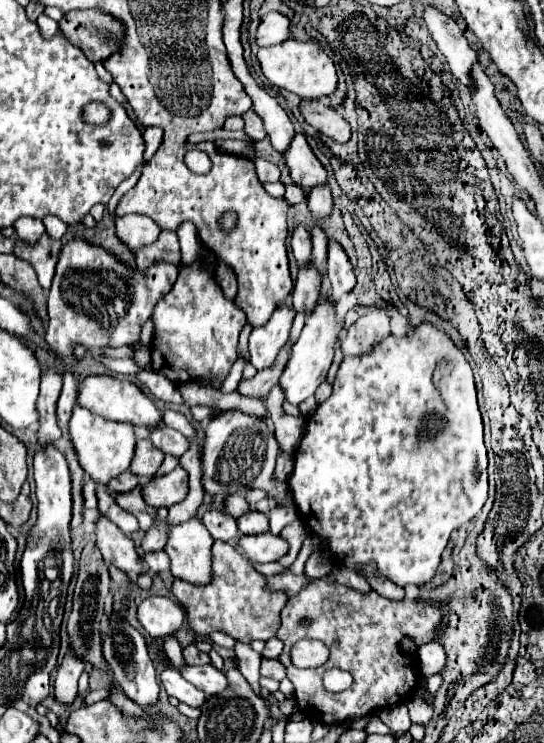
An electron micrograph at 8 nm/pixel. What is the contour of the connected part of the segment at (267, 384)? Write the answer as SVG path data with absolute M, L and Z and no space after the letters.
M287 342L283 346L283 350L277 354L277 360L275 360L273 366L269 366L265 370L259 370L255 374L255 378L251 378L251 380L241 380L237 390L245 396L255 396L259 400L265 398L269 394L269 390L279 382L285 366L289 362L289 356L291 356L291 342Z

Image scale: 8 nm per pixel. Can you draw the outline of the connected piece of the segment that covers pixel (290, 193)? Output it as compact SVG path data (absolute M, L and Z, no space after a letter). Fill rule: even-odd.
M291 184L291 186L287 186L287 192L285 192L285 196L287 196L287 202L289 204L299 204L299 202L303 202L305 198L307 198L307 194L305 194L305 190L301 188L301 186L297 186L297 184Z

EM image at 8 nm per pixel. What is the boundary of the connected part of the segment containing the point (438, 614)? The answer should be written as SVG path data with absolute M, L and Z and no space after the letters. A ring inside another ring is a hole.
M327 578L313 580L295 598L287 600L285 608L281 610L281 626L279 626L277 634L275 634L284 644L283 652L277 656L277 660L287 668L287 678L295 686L297 710L303 716L323 720L321 724L339 724L339 722L345 722L345 720L369 716L371 712L383 710L383 708L393 706L393 704L407 702L411 692L415 690L415 686L419 682L419 662L417 662L417 658L413 658L411 652L403 652L401 640L405 636L409 636L409 638L415 640L417 646L429 644L437 636L441 620L443 620L441 608L435 606L435 604L423 602L423 600L407 600L407 598L403 598L399 602L393 602L393 600L387 600L387 598L379 596L375 590L357 592L357 590L341 586L337 582L329 582ZM303 638L321 640L329 648L329 660L323 666L319 666L319 668L295 668L291 664L291 658L289 658L291 646L295 642L303 640ZM329 668L341 668L341 670L351 672L351 676L355 678L353 686L349 690L345 690L345 692L339 692L339 694L327 692L323 688L321 676Z

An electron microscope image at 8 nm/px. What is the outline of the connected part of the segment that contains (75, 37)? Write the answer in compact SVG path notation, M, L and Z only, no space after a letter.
M99 10L65 12L59 28L91 62L105 62L119 50L119 42L123 40L123 24Z

